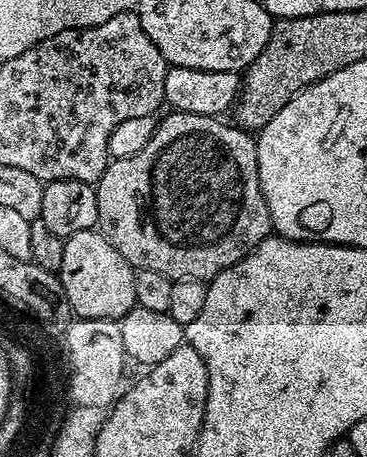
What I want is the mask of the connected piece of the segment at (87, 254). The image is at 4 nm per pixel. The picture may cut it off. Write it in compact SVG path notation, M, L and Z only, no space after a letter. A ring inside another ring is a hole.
M82 231L65 240L63 269L58 276L64 300L72 312L76 311L76 316L122 317L137 306L135 271L95 231Z

